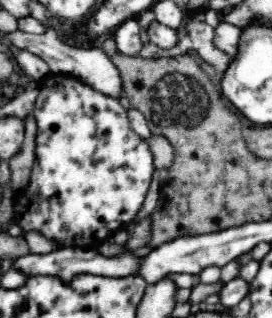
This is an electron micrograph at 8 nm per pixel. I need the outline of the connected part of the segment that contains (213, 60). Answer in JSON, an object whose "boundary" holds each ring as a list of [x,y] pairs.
{"boundary":[[[199,16],[197,19],[190,20],[183,28],[187,32],[187,36],[192,41],[192,49],[197,51],[204,61],[211,65],[220,65],[220,69],[225,71],[231,61],[232,56],[225,54],[215,48],[213,44],[214,28],[210,27]]]}

